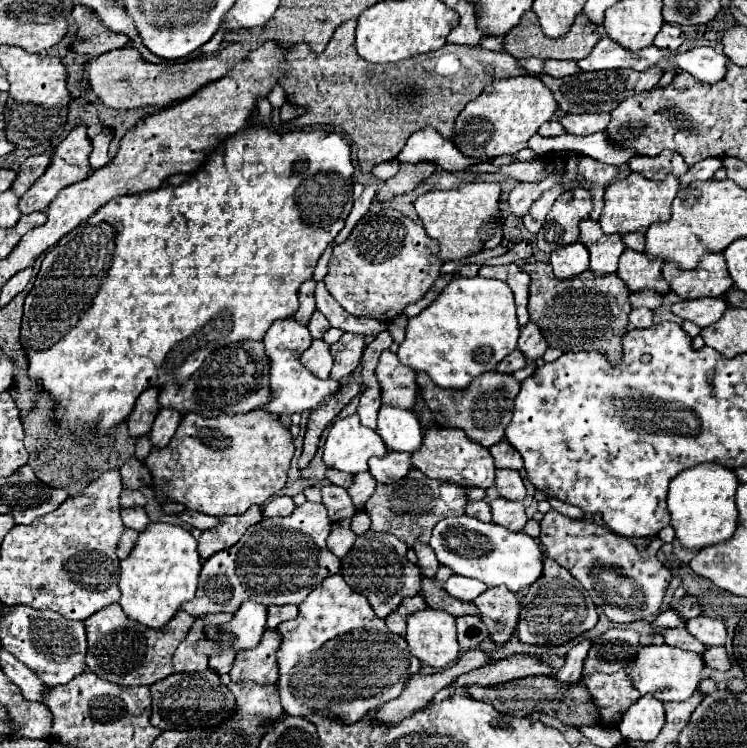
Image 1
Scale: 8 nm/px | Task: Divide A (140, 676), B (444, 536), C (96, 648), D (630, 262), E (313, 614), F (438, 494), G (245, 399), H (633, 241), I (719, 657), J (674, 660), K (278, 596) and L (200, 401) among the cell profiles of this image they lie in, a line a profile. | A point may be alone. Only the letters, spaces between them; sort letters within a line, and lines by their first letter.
A C
B
D
E
F
G L
H
I
J
K

